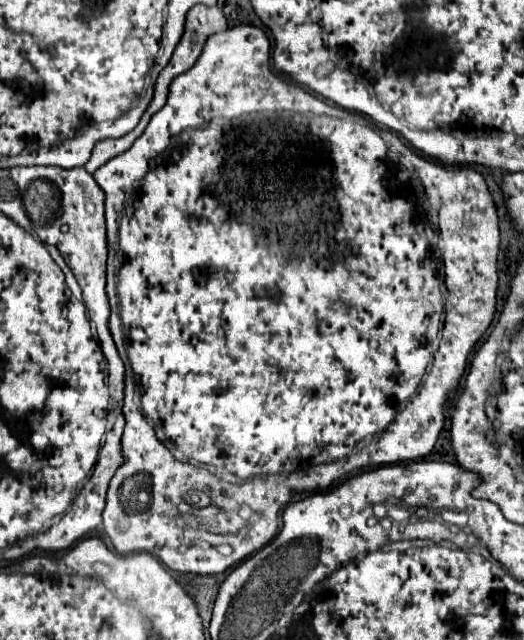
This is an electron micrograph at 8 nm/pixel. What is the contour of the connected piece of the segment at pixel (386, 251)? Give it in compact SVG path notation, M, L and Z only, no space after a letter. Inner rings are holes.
M238 24L238 25L236 25L236 26L234 26L234 27L229 27L229 28L228 28L228 29L226 29L226 31L224 31L224 33L216 33L216 35L212 35L212 37L210 37L210 39L208 39L208 41L206 41L206 47L204 47L204 51L202 51L202 55L200 55L200 59L198 59L198 61L196 61L196 63L194 63L194 67L192 67L192 69L188 69L188 73L182 73L182 75L180 75L180 77L176 77L176 79L174 79L174 81L172 81L172 85L170 85L170 87L172 87L172 91L170 91L170 95L168 95L168 101L166 101L166 105L164 105L164 107L162 107L162 109L160 109L160 111L158 111L158 113L156 113L156 115L152 115L152 119L150 119L150 123L148 123L148 127L146 127L146 129L144 129L144 133L142 133L142 135L140 135L140 137L138 137L138 139L136 139L136 141L134 141L134 145L132 145L132 147L130 147L130 149L128 149L128 151L124 151L124 153L120 153L120 155L116 155L116 157L114 157L114 159L110 159L110 161L108 161L108 163L104 163L104 165L102 165L102 167L100 167L100 169L98 169L98 171L96 171L96 173L94 173L94 179L96 179L96 183L98 183L98 185L100 185L100 187L102 187L102 191L104 191L104 193L105 193L105 221L106 221L106 230L107 230L107 239L108 239L108 241L110 241L110 247L112 247L112 249L111 249L111 248L110 248L110 249L109 249L109 253L108 253L108 260L107 260L107 266L108 266L108 269L107 269L107 276L106 276L106 278L107 278L107 283L106 283L106 293L107 293L107 295L108 295L108 298L109 298L109 304L110 304L110 309L111 309L111 312L110 312L110 317L109 317L109 323L108 323L108 326L109 326L109 329L110 329L110 332L111 332L111 335L112 335L112 338L113 338L113 340L114 340L114 343L115 343L115 345L116 345L116 348L117 348L117 350L118 350L118 353L119 353L119 356L120 356L120 358L121 358L121 359L122 359L122 361L123 361L123 362L124 362L124 365L125 365L125 369L126 369L126 373L125 373L125 380L124 380L124 384L125 384L125 387L124 387L124 395L126 395L126 397L124 397L124 404L123 404L123 408L122 408L122 412L123 412L123 414L124 414L124 417L126 417L126 429L124 429L124 435L122 435L122 453L124 453L124 457L126 457L126 463L124 463L124 465L122 465L122 467L120 467L120 469L118 469L118 471L116 471L116 475L114 475L114 477L112 477L112 481L110 481L110 489L108 489L108 497L106 497L106 509L104 509L104 513L102 513L102 517L104 517L104 525L103 525L103 528L104 528L104 535L105 535L105 536L104 536L104 539L103 539L103 538L101 538L101 539L102 539L102 540L103 540L103 541L104 541L104 543L105 543L105 545L106 545L106 547L107 547L107 548L108 548L108 549L109 549L109 550L111 550L111 551L112 551L112 552L114 552L114 553L118 553L118 554L119 554L119 553L122 553L122 555L124 555L124 553L152 553L152 555L154 555L154 557L158 557L158 559L160 559L160 563L162 563L162 564L164 564L164 566L165 566L165 567L166 567L166 568L168 568L168 569L169 569L169 570L171 570L171 571L174 571L174 572L178 572L178 573L198 573L198 575L216 575L216 573L224 573L224 571L226 571L226 569L230 569L230 567L234 567L234 565L238 565L238 563L240 563L240 561L242 561L242 559L246 559L246 557L248 557L248 555L252 555L252 553L254 553L254 551L258 551L258 549L262 549L262 547L264 547L264 545L266 545L266 543L268 543L268 541L270 541L270 539L272 539L272 537L274 537L274 535L276 535L276 529L278 529L278 525L280 525L280 517L278 517L278 513L280 513L280 511L282 511L282 507L286 507L286 505L288 505L288 503L290 503L290 501L292 501L292 499L294 499L294 495L300 495L300 493L306 493L306 491L326 491L326 489L328 489L328 487L332 487L332 485L334 485L334 483L336 483L336 481L338 481L338 479L342 479L342 477L344 477L344 475L350 475L350 473L356 473L356 471L358 471L358 469L364 469L364 467L378 467L378 465L390 465L390 463L398 463L398 461L416 461L416 459L420 459L420 457L426 457L426 455L428 455L428 453L430 453L430 451L432 451L432 447L434 447L434 445L436 445L436 441L438 441L438 435L440 435L440 431L442 431L442 427L444 427L444 419L446 419L446 405L448 405L448 401L450 401L450 399L452 399L452 397L454 397L454 395L456 395L456 391L458 391L458 385L460 385L460 377L462 377L462 375L464 375L464 371L466 371L466 363L468 363L468 357L470 357L470 353L472 353L472 351L474 351L474 345L476 345L476 343L478 343L478 341L480 341L480 337L482 337L482 335L484 335L484 333L486 333L486 329L488 329L488 325L490 325L490 323L492 323L492 319L494 319L494 311L496 311L496 302L497 302L497 289L498 289L498 271L497 271L497 259L498 259L498 253L499 253L499 245L500 245L500 231L499 231L499 222L498 222L498 215L496 215L496 207L494 207L494 201L492 201L492 197L490 197L490 193L488 193L488 187L486 187L486 181L485 181L485 179L484 179L484 177L482 177L482 175L480 175L480 173L478 173L478 171L474 171L474 169L470 169L470 167L448 167L448 165L442 165L442 163L436 163L436 161L430 161L430 159L426 159L426 157L420 157L420 155L418 155L418 153L416 153L416 151L412 151L412 149L410 149L410 147L406 147L406 145L404 145L404 143L402 143L402 141L400 141L400 139L398 139L398 137L394 137L394 135L384 135L384 139L382 139L382 137L380 137L380 133L378 133L378 131L376 131L376 129L374 129L374 126L375 126L375 125L374 125L374 124L373 124L373 123L372 123L372 122L370 122L370 121L368 121L368 120L366 120L366 119L365 119L365 118L364 118L364 117L363 117L363 116L362 116L362 115L360 115L360 114L358 114L358 113L356 113L356 112L353 112L353 111L350 111L350 113L349 113L349 111L348 111L348 110L345 110L345 109L342 109L342 108L339 108L339 107L337 107L337 106L335 106L335 105L334 105L334 104L331 104L331 103L329 103L329 102L328 102L328 101L326 101L326 103L324 103L324 101L320 101L320 99L318 99L318 97L314 97L314 95L310 95L310 93L308 93L308 91L304 91L304 89L302 89L302 87L298 87L298 85L294 85L294 83L286 83L286 81L284 81L284 79L280 79L280 77L278 77L278 75L276 75L276 73L272 73L272 71L270 71L270 57L268 57L268 55L270 55L270 41L268 41L268 35L266 35L266 33L264 33L264 31L262 31L262 29L260 29L260 27L257 27L257 26L254 26L254 25L252 25L252 24ZM202 121L210 121L210 123L208 123L208 127L204 127L204 131L196 131L196 147L170 147L170 151L166 151L166 153L164 153L164 155L162 155L162 157L156 157L156 155L158 155L158 153L160 153L160 151L164 151L164 147L168 147L168 143L170 143L170 139L172 139L172 137L174 137L174 135L178 135L178 133L180 133L180 131L184 131L184 129L188 129L188 127L200 127L200 123L202 123ZM388 149L390 149L390 151L394 151L394 153L396 153L396 155L398 155L398 157L404 157L404 163L406 163L406 167L404 167L404 163L400 163L400 161L398 161L398 159L396 159L396 157L390 157L390 155L388 155ZM408 167L412 167L412 171L416 171L416 177L418 177L418 179L420 179L420 183L422 183L422 187L424 187L424 193L426 193L426 195L428 195L428 203L430 203L430 207L432 207L432 211L436 211L436 231L434 231L434 229L432 229L432 223L430 223L430 213L428 213L428 207L426 207L426 205L424 205L424 201L420 201L420 199L418 199L418 195L416 195L416 193L418 193L418 191L416 191L416 187L414 187L414 183L412 183L412 177L410 177L410 171L408 171ZM198 197L200 197L200 227L196 227L196 201L198 201ZM116 223L118 223L118 245L120 245L120 251L122 251L122 257L124 257L124 259L122 259L122 265L120 265L120 281L118 281L118 297L120 297L120 300L119 300L119 298L118 298L118 297L117 297L117 291L116 291L116 287L117 287L117 283L116 283L116 277L115 277L115 276L114 276L114 274L113 274L113 271L114 271L114 270L115 270L115 268L114 268L114 267L113 267L113 266L114 266L114 260L115 260L115 251L114 251L114 247L116 247ZM442 305L444 305L444 309L446 309L446 321L444 321L444 331L442 331L442 339L440 339L440 345L438 345L438 349L436 349L436 353L434 353L434 357L432 357L432 365L434 365L434 367L432 367L432 369L430 369L430 385L426 385L426 387L420 387L420 381L422 381L422 377L424 377L424 373L426 373L426 367L428 367L428 349L426 349L426 331L428 331L428 323L430 323L430 319L432 319L432 317L434 317L434 315L436 315L436 313L440 313L440 311L442 311ZM140 393L142 393L142 409L144 409L144 413L146 413L146 417L148 417L148 419L150 419L150 421L154 421L154 423L160 423L160 425L162 425L162 427L164 427L164 433L165 433L165 436L166 436L166 440L165 440L165 442L164 442L164 443L165 443L165 445L166 445L166 447L164 447L164 443L160 443L160 439L156 439L156 431L152 431L152 423L148 423L148 419L144 419L144 415L140 415ZM190 493L194 493L194 495L196 495L196 503L188 503L188 501L186 501L186 497L188 497L188 495L190 495ZM206 495L208 495L208 503L210 503L210 505L220 505L220 507L222 507L222 511L220 511L220 513L214 513L214 517L206 517L206 515L200 515L200 509L204 509L204 507L206 507L206 505L208 505L208 503L206 503L206 501L202 501L202 499L206 499ZM184 503L188 503L188 507L190 507L190 511L184 511L184 513L180 513L180 507L182 507L182 505L184 505ZM242 503L246 503L246 505L250 505L250 509L252 509L252 515L250 515L250 519L242 519L242 517L240 517L240 515L238 515L238 509L240 509L240 505L242 505Z

